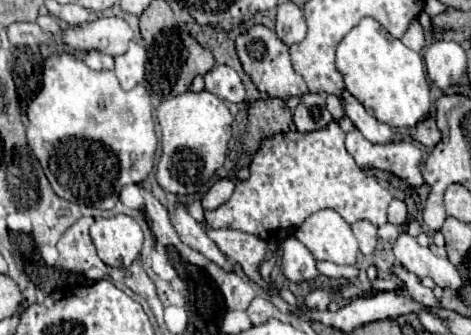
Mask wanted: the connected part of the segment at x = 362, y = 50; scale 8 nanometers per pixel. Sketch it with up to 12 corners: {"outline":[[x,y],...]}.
{"outline":[[374,18],[338,44],[346,90],[380,122],[430,112],[424,58]]}

